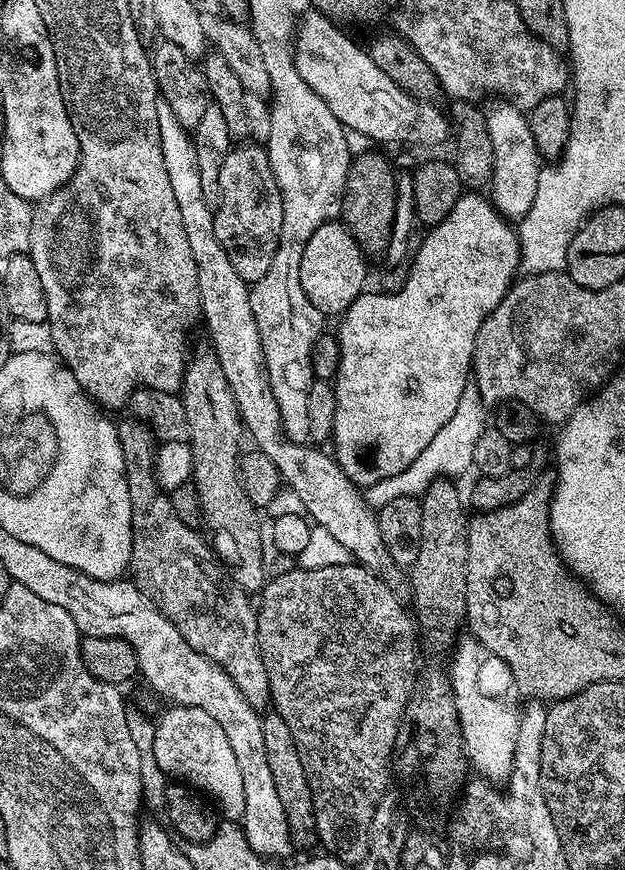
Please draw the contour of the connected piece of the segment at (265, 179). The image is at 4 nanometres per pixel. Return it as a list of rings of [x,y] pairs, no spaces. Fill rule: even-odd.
[[[240,142],[226,154],[220,171],[220,202],[215,205],[212,221],[214,222],[214,234],[218,238],[218,246],[222,246],[222,250],[226,250],[226,258],[230,258],[230,266],[234,266],[238,278],[242,278],[244,283],[249,286],[256,284],[258,278],[264,277],[266,270],[270,270],[270,261],[274,258],[274,250],[278,250],[278,238],[282,234],[282,194],[278,190],[278,182],[272,173],[268,149],[263,143]]]

